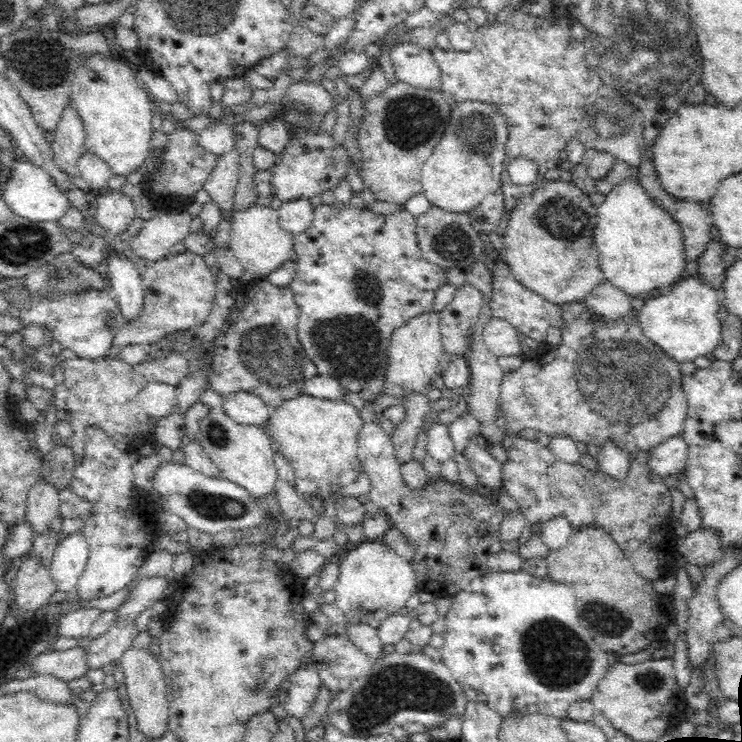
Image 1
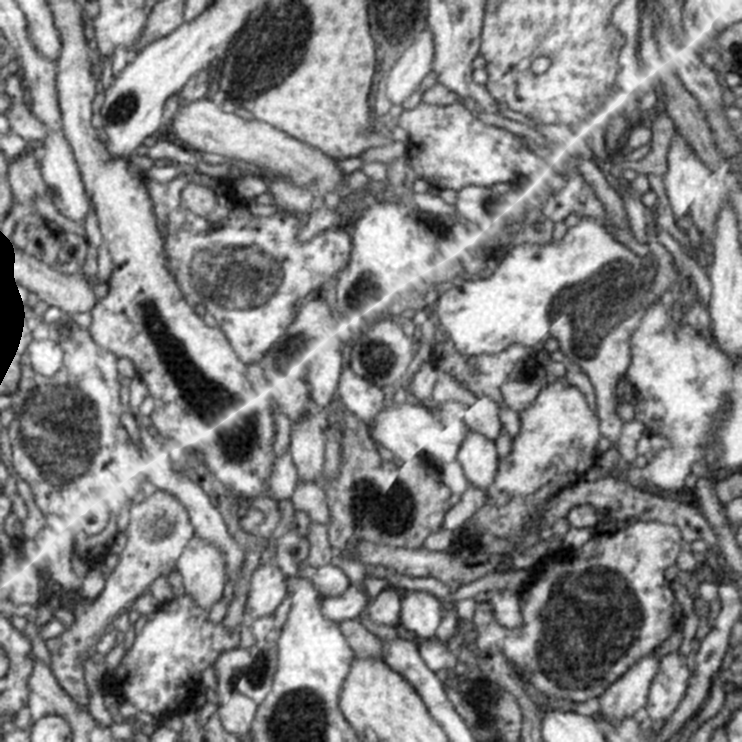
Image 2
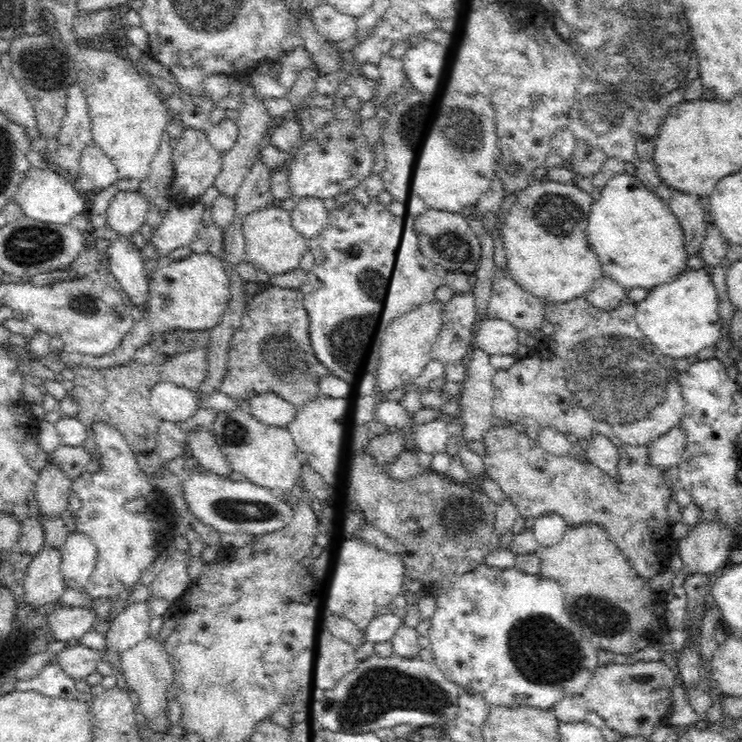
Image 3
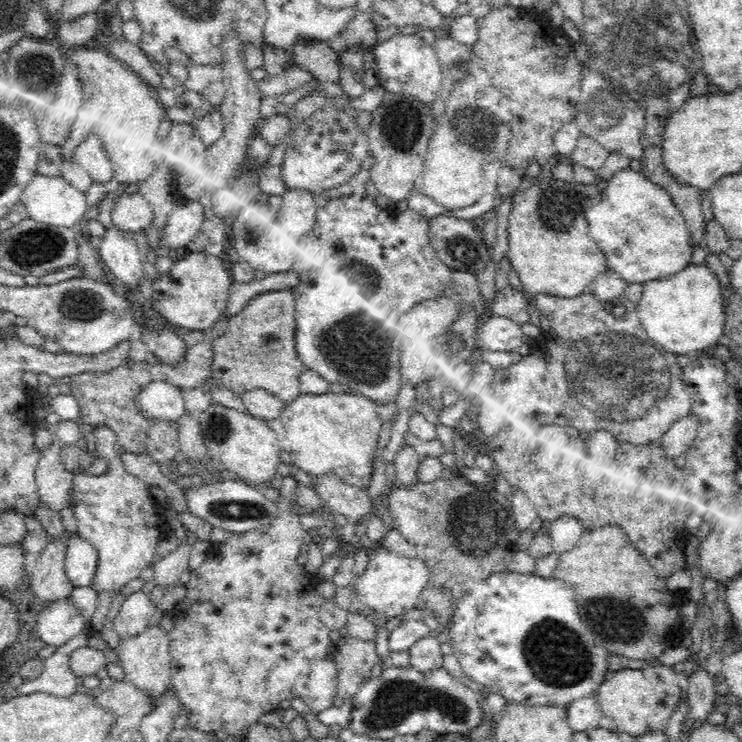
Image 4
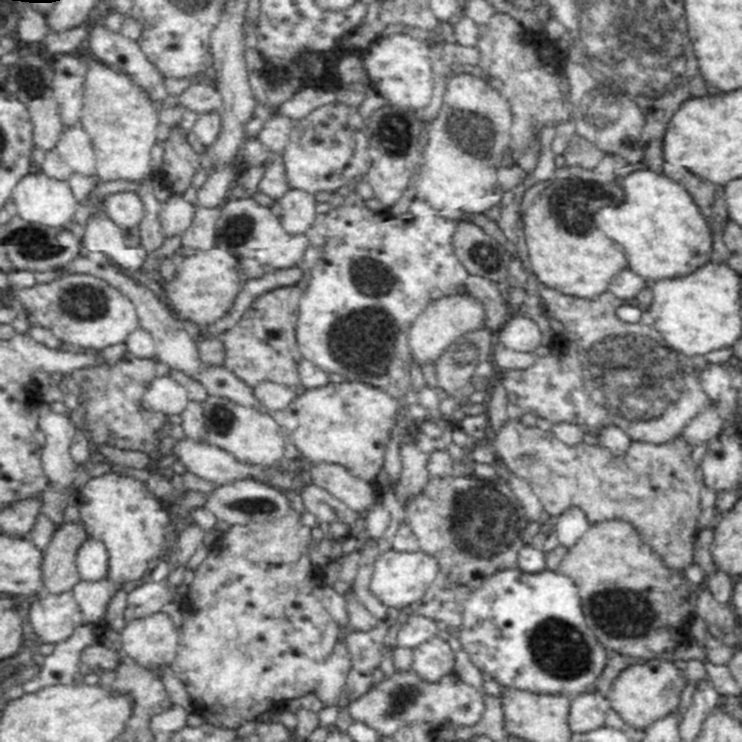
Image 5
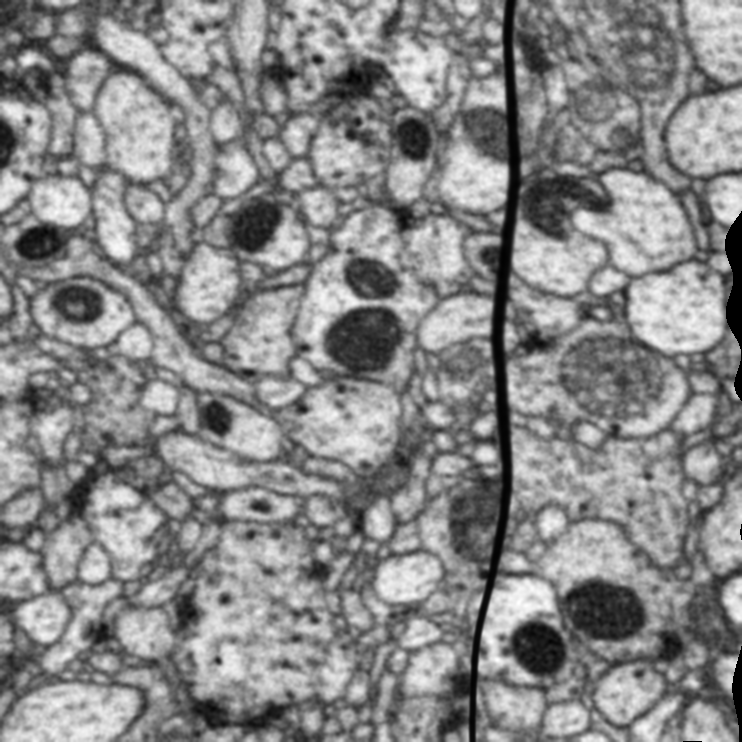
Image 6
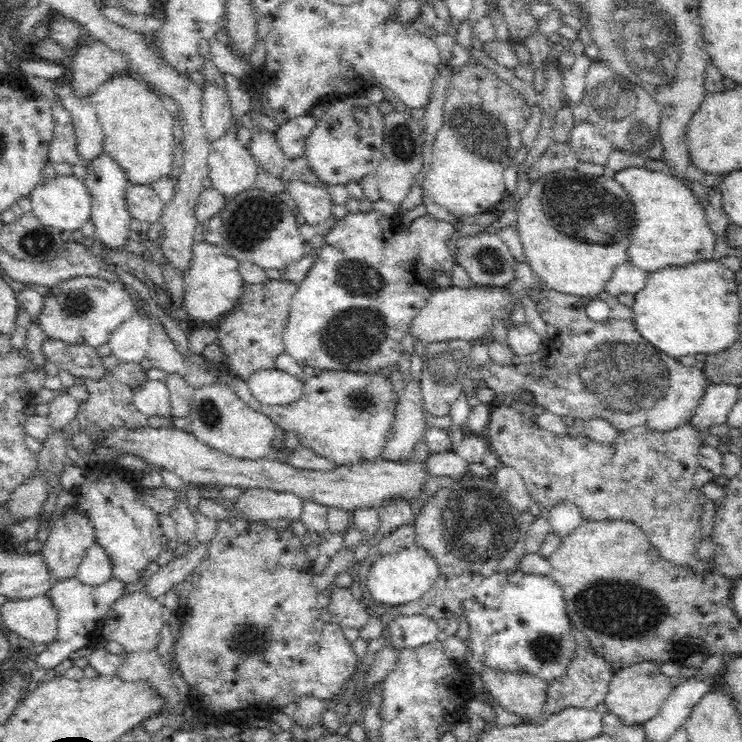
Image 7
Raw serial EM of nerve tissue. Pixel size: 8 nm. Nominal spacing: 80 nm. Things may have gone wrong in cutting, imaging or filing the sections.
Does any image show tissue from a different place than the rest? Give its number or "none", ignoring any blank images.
2

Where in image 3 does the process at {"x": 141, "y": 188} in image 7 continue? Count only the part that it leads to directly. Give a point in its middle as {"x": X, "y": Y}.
{"x": 128, "y": 211}

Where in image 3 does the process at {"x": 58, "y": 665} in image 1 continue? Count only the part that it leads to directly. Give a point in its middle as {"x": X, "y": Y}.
{"x": 79, "y": 662}

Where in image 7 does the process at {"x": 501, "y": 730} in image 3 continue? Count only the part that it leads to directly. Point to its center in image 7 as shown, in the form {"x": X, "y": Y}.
{"x": 522, "y": 694}

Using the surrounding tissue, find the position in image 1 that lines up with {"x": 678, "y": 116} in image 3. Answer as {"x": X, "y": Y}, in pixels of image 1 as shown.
{"x": 685, "y": 117}

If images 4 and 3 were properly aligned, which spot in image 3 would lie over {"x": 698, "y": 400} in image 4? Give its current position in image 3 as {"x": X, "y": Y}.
{"x": 696, "y": 402}

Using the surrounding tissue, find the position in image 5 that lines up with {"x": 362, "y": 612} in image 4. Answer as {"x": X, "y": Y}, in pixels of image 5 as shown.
{"x": 367, "y": 608}

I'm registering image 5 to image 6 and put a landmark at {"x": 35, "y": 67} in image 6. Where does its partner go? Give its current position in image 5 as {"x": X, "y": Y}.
{"x": 23, "y": 68}

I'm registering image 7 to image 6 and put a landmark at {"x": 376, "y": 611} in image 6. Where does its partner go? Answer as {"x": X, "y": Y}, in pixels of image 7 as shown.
{"x": 367, "y": 610}

